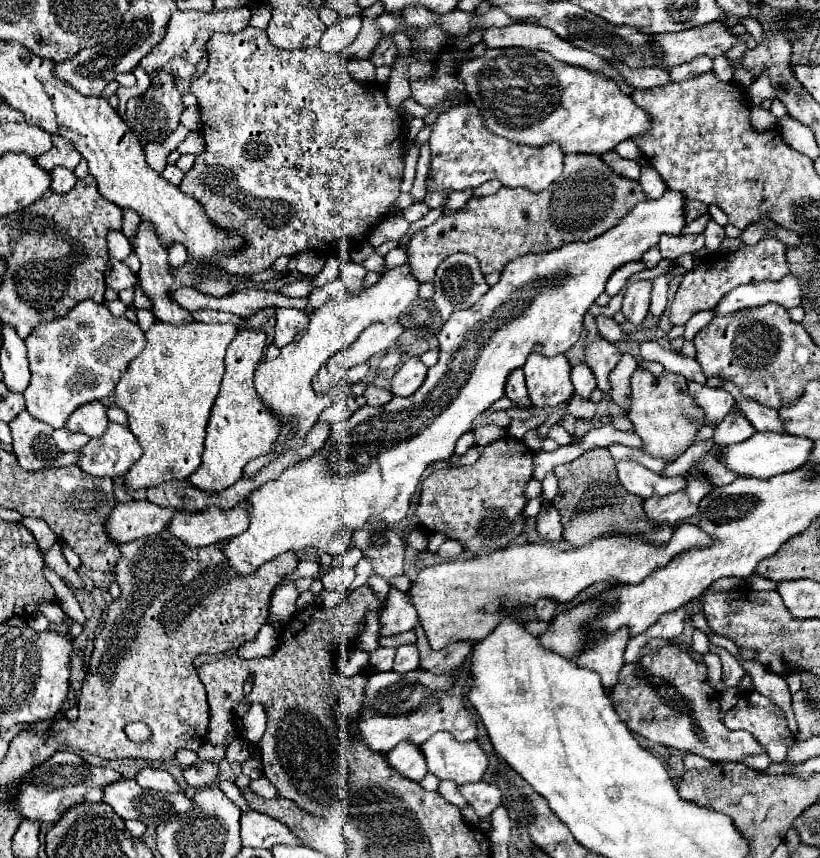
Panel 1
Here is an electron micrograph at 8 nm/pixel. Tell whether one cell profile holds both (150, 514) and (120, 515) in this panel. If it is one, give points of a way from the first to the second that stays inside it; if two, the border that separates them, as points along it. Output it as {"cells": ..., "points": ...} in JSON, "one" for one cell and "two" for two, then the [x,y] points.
{"cells":"one","points":[[135,512]]}

